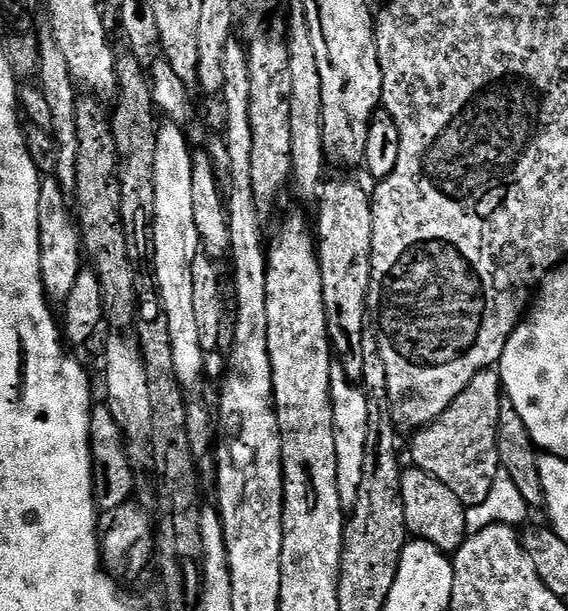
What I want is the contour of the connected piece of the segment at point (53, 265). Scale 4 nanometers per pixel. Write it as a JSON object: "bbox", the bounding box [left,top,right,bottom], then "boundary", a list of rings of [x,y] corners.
{"bbox":[38,176,83,302],"boundary":[[[53,176],[40,181],[38,198],[39,249],[41,250],[42,284],[48,297],[55,302],[62,302],[73,290],[77,274],[83,270],[82,233],[75,223],[74,215],[65,207],[66,193]]]}

